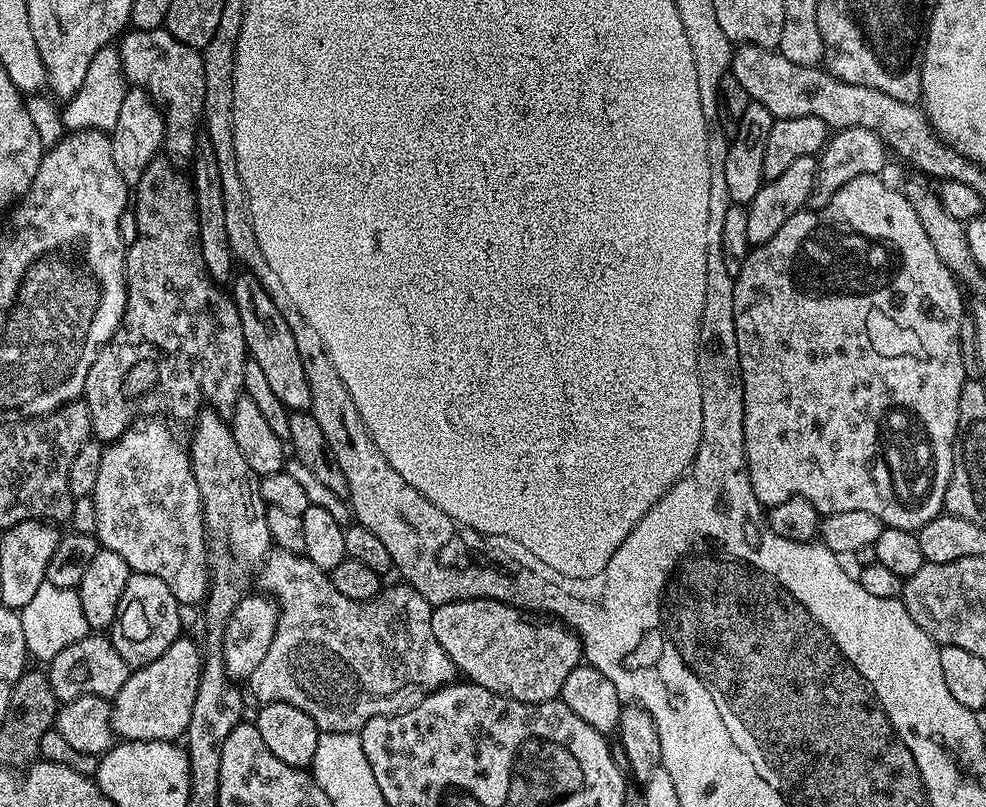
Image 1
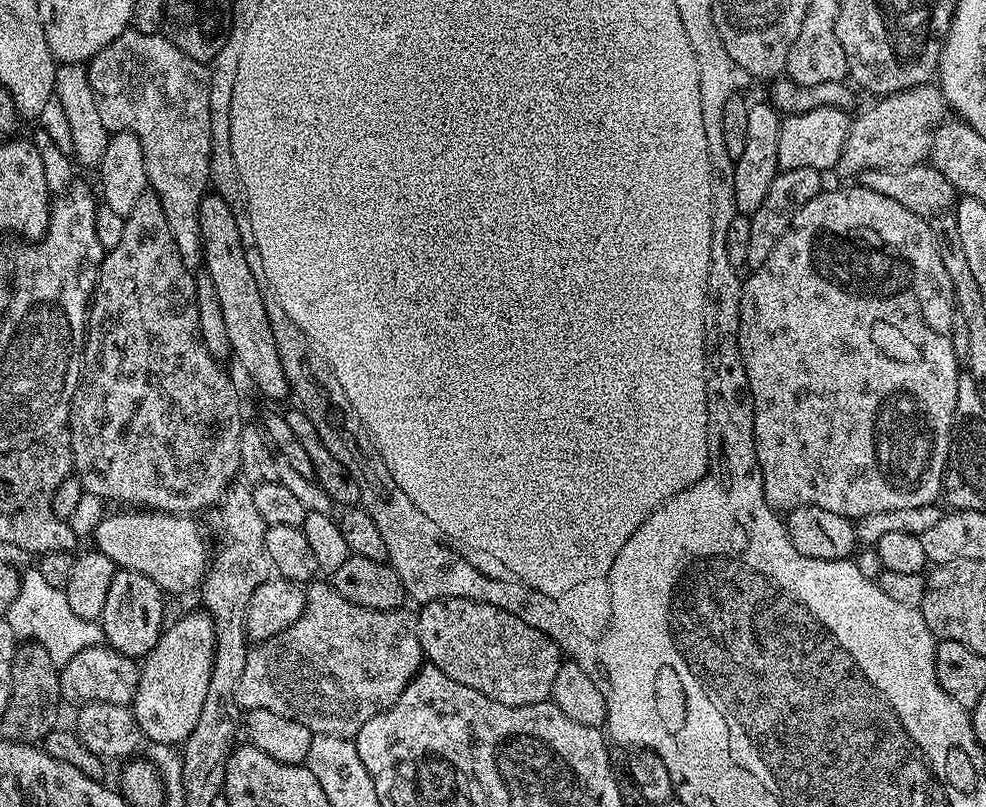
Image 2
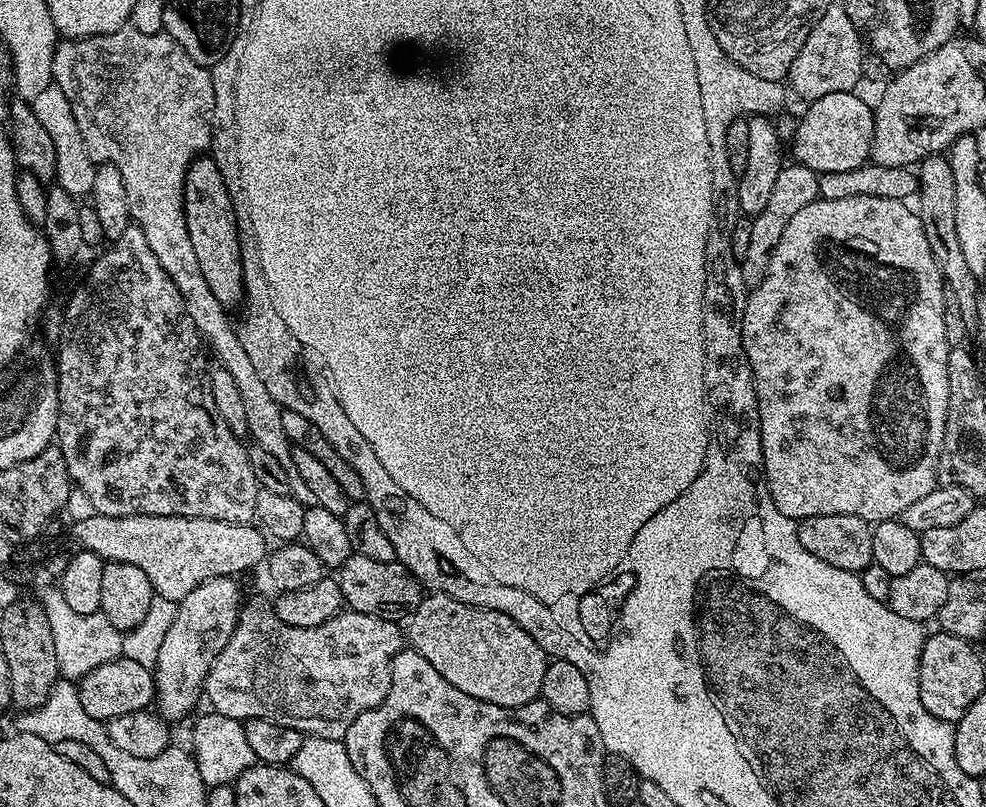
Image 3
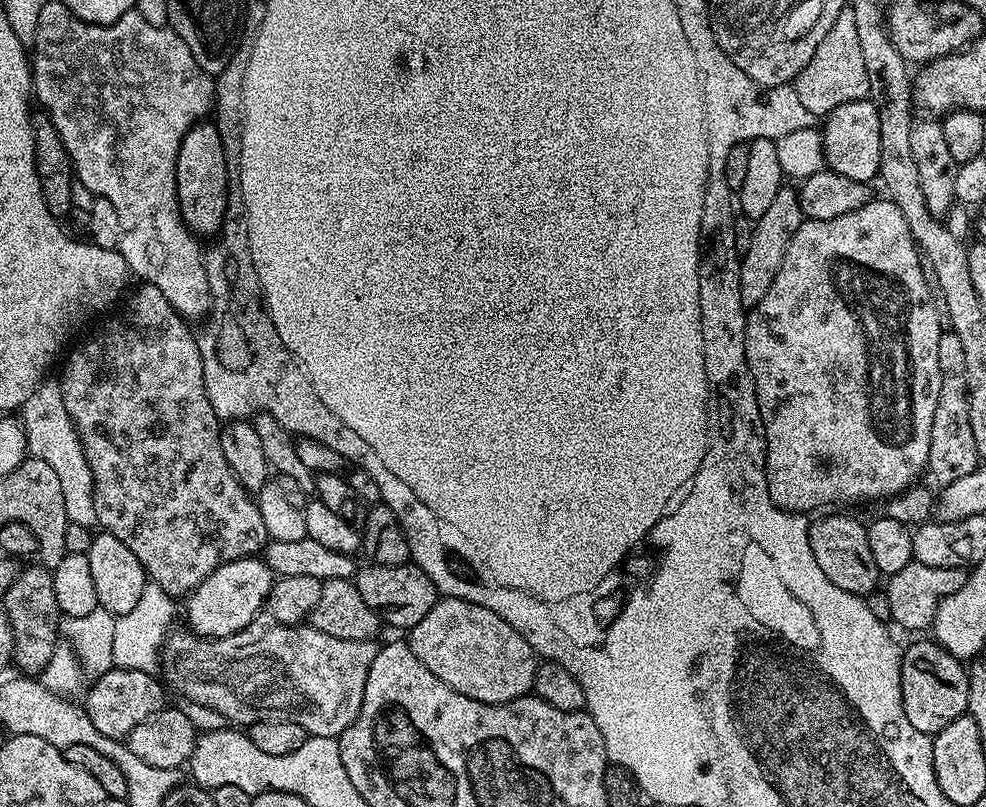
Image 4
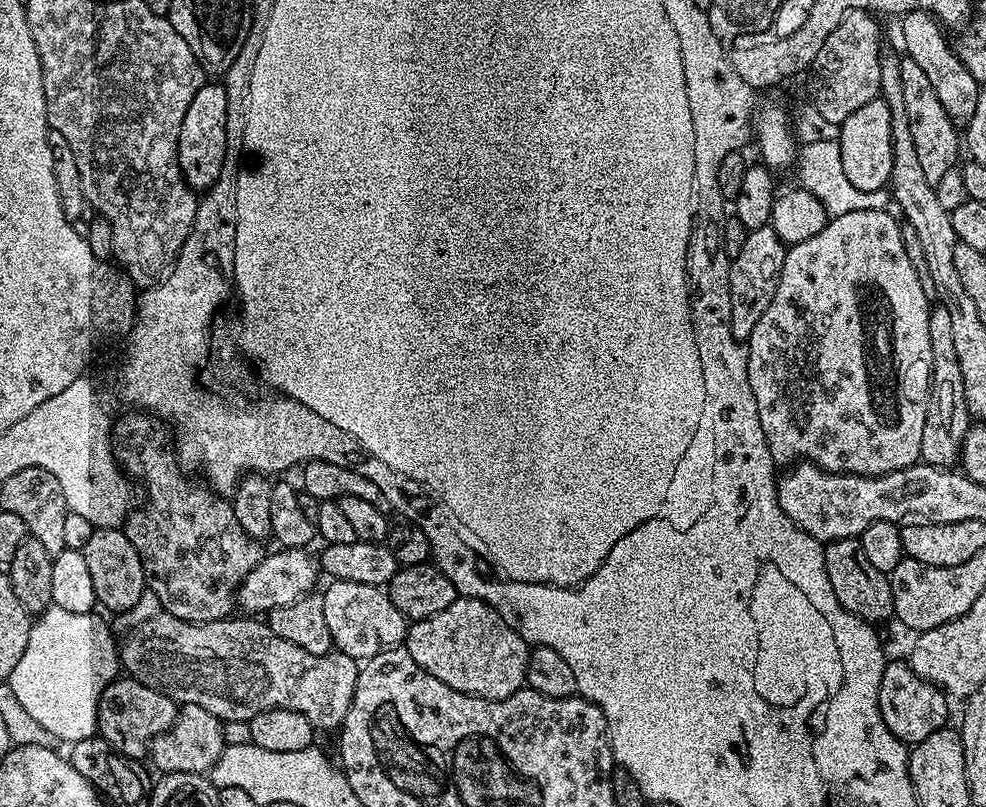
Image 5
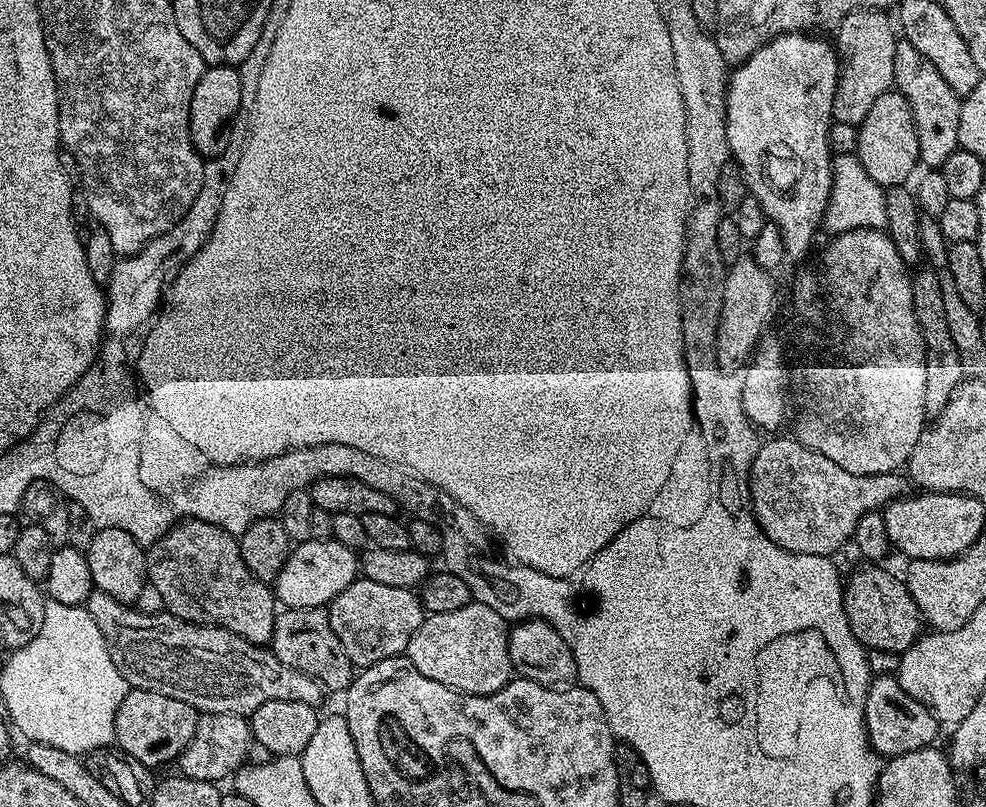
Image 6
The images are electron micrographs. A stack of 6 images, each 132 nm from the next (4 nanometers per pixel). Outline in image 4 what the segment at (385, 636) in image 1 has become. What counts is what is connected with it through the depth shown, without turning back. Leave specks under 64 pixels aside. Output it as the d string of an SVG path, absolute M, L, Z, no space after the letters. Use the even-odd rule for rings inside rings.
M267 614L257 615L242 630L226 638L210 640L197 636L191 630L172 630L165 637L159 652L159 675L165 685L177 688L183 699L218 710L233 725L247 726L254 722L285 720L298 722L309 736L335 736L343 734L356 720L366 690L366 674L378 651L372 640L347 640L322 634L311 626L279 624Z

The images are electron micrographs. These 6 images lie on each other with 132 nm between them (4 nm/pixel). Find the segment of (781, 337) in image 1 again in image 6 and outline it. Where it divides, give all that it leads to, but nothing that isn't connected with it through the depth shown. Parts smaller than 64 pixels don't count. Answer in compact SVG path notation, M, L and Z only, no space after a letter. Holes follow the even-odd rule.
M852 229L833 235L828 241L830 242L825 246L820 261L813 268L802 269L792 284L792 340L796 344L805 344L812 351L812 357L804 368L804 385L801 386L800 397L796 400L796 421L792 424L791 435L798 442L802 442L802 446L818 450L818 454L826 454L830 462L838 462L838 466L842 466L842 470L850 470L850 474L873 476L894 472L907 465L910 450L914 450L914 445L926 427L926 354L924 339L914 314L910 272L887 231Z

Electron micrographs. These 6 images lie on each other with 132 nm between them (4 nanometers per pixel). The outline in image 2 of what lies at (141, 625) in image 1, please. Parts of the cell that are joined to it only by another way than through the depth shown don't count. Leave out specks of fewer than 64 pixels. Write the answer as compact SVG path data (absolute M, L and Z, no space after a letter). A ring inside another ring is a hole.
M117 570L110 591L106 594L106 606L102 606L99 624L107 647L123 656L143 658L155 646L166 625L163 620L165 593L146 574Z

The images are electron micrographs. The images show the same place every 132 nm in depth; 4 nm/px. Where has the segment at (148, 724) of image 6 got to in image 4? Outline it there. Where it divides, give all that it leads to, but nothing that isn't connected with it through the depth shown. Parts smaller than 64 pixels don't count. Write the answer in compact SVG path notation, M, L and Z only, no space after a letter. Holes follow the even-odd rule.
M113 666L108 672L95 677L91 684L87 689L88 697L82 700L82 707L97 730L107 738L118 741L123 741L130 734L130 730L134 730L134 726L146 722L146 718L159 712L166 704L165 685L151 672ZM91 684L92 689L90 689Z

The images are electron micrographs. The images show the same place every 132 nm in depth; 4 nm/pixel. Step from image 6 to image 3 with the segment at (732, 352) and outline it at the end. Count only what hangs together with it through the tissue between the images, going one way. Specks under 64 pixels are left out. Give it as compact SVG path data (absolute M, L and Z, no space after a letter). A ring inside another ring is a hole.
M795 162L785 163L784 169L781 170L774 182L770 199L767 200L766 207L762 209L762 214L751 217L750 246L740 260L742 282L746 282L748 289L758 287L762 278L766 278L766 270L770 266L772 251L774 246L778 246L778 238L782 238L790 218L794 218L794 214L798 214L798 210L802 210L802 206L810 206L810 202L818 199L820 195L819 181L820 176L814 170Z

